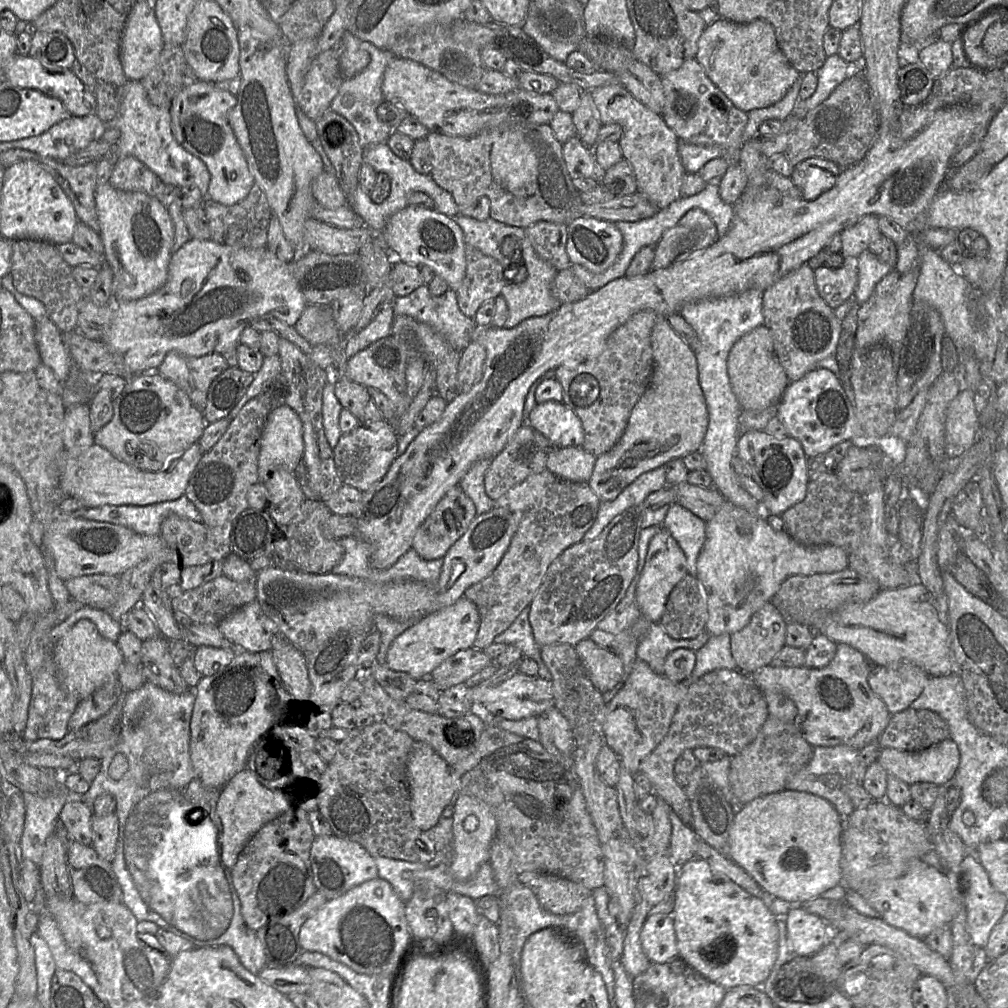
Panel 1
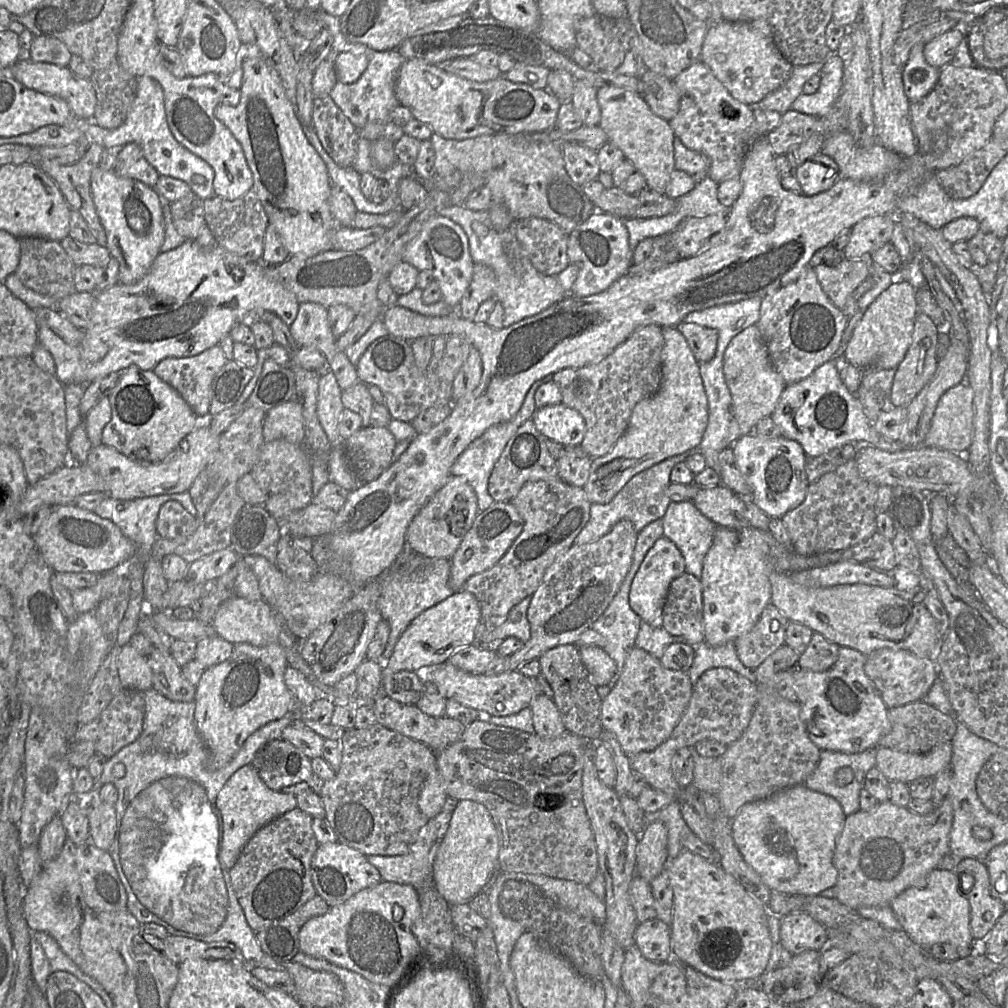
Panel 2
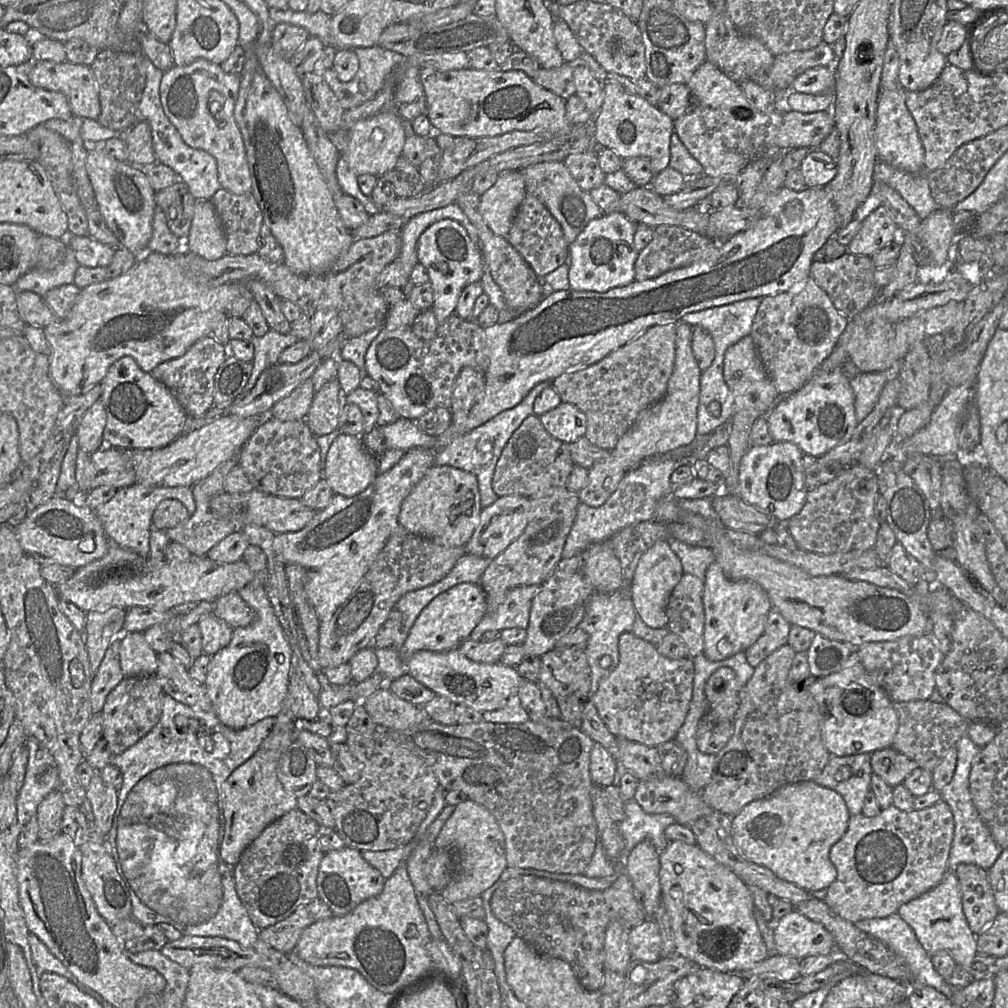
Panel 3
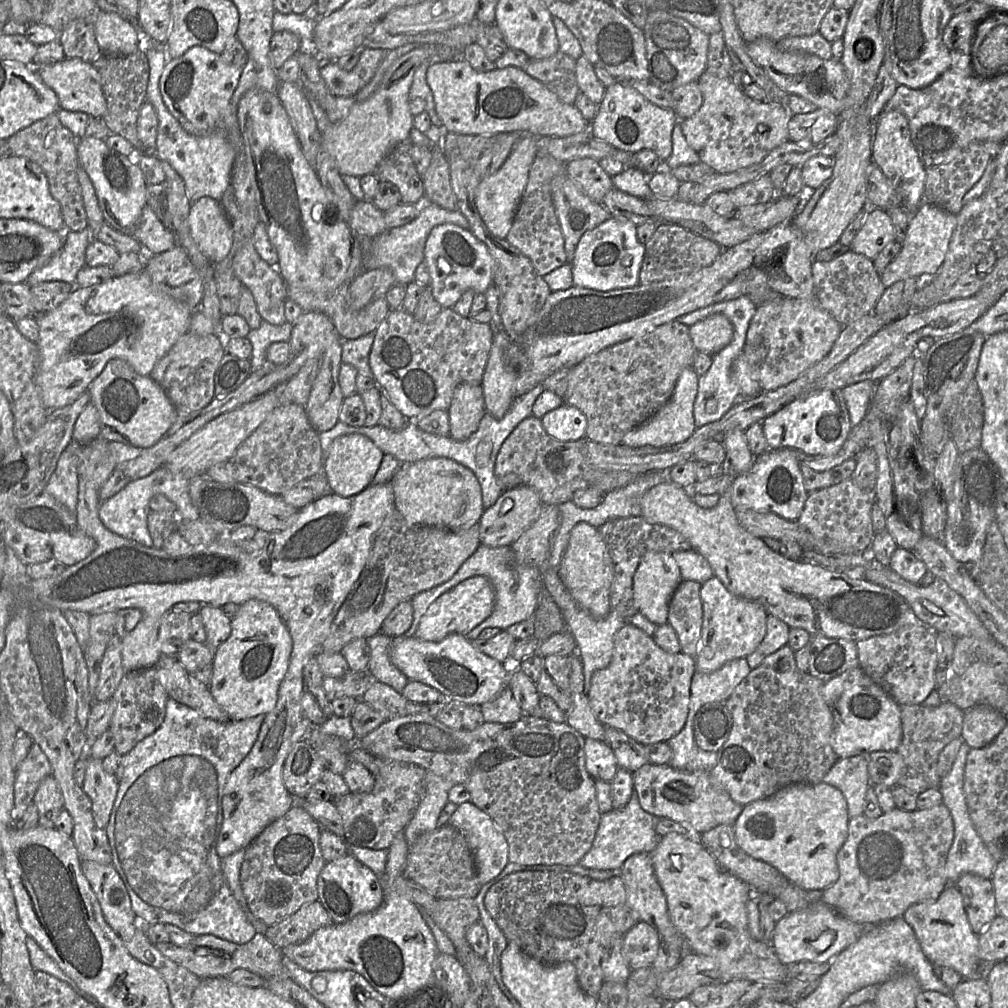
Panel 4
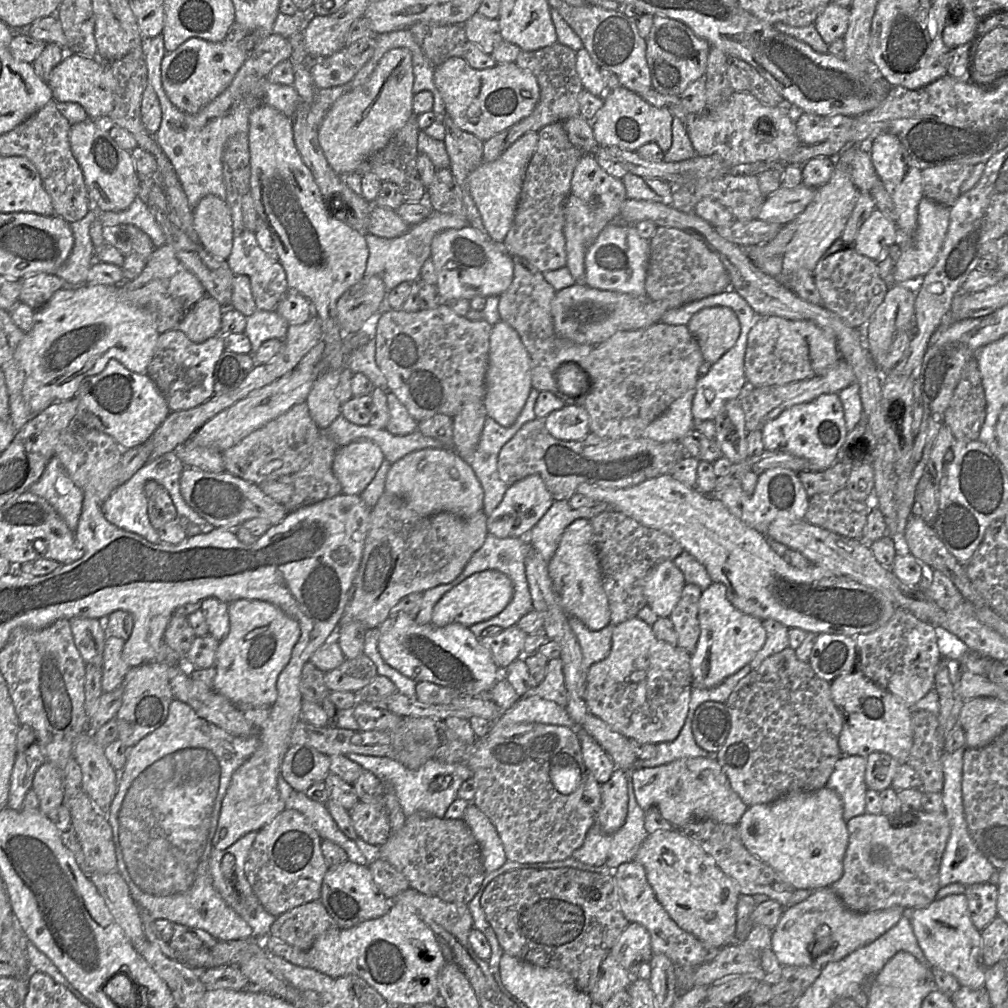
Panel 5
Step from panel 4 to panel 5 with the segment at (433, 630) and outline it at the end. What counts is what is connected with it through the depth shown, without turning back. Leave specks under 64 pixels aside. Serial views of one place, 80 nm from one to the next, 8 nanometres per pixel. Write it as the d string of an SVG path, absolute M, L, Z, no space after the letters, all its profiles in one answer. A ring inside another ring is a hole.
M493 569L477 572L448 591L437 602L433 608L430 623L437 627L444 627L457 622L470 627L499 614L508 605L512 596L513 584L507 575Z

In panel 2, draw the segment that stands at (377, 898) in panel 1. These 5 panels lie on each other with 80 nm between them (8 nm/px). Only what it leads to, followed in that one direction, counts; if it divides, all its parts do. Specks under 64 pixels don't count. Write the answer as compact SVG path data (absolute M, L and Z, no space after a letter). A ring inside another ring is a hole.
M381 881L375 886L357 892L344 903L330 907L324 915L309 919L299 931L299 948L309 956L325 959L362 975L370 982L387 986L387 991L408 975L427 954L420 948L411 932L413 923L420 915L419 895L413 886Z

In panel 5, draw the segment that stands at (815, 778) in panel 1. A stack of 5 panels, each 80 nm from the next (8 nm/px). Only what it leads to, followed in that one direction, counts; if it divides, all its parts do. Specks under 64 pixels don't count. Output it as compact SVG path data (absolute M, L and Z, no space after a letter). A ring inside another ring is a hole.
M842 755L836 762L826 786L834 790L843 803L843 819L850 819L865 813L866 757L858 755Z

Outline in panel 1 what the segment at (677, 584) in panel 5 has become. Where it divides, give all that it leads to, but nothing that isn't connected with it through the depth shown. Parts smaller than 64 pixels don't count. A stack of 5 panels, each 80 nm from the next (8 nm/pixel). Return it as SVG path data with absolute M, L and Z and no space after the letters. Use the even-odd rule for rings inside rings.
M662 527L649 543L644 567L636 588L636 602L642 615L652 623L659 623L669 594L687 573L683 550L670 532Z

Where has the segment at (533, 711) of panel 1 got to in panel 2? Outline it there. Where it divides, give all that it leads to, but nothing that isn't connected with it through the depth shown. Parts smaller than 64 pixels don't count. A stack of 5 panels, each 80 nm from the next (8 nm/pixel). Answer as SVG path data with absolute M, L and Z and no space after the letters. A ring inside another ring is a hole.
M446 661L440 665L427 667L424 677L435 684L443 697L491 716L515 714L529 707L531 700L541 693L537 680L521 674L518 670L503 671L495 675L471 674Z

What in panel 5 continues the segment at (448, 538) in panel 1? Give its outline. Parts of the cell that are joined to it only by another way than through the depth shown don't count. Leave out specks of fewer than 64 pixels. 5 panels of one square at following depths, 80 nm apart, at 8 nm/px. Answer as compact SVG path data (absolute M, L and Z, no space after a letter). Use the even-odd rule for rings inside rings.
M452 447L417 450L392 463L385 491L401 498L420 516L449 512L470 517L483 510L483 488L471 466Z

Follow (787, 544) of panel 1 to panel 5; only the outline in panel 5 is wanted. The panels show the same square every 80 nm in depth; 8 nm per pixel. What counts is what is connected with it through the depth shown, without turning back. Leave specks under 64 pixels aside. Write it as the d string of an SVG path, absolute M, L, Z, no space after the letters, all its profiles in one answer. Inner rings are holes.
M712 582L699 599L700 635L691 653L692 688L710 689L749 664L766 641L763 621L736 609L726 596L722 583Z

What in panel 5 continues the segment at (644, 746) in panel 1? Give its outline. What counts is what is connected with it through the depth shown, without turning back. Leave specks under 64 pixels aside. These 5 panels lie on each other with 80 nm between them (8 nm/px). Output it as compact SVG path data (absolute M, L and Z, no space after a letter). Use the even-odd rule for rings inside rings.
M637 616L615 625L609 655L594 663L587 674L584 699L589 713L628 739L639 743L659 744L675 740L689 709L692 690L690 661L691 654L657 639L651 626Z

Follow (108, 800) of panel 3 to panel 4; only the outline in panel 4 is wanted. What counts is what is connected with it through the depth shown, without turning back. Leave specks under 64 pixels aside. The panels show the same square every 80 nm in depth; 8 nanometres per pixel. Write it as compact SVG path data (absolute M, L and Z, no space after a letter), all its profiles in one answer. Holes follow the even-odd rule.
M86 753L85 758L87 764L82 788L91 800L97 826L106 829L117 796L119 781L115 774L105 772L103 760L92 758Z

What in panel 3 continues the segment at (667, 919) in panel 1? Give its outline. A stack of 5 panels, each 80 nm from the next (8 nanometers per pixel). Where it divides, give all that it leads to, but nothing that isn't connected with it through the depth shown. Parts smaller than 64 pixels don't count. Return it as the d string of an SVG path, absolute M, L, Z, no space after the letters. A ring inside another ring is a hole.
M647 919L629 932L631 959L654 963L661 959L661 935L654 919Z

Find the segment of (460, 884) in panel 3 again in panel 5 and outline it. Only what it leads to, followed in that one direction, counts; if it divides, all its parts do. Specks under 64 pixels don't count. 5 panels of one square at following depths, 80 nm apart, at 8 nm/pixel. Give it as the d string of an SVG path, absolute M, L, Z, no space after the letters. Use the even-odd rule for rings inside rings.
M470 803L464 811L462 820L471 829L480 846L486 874L502 867L507 862L507 858L503 843L490 819Z

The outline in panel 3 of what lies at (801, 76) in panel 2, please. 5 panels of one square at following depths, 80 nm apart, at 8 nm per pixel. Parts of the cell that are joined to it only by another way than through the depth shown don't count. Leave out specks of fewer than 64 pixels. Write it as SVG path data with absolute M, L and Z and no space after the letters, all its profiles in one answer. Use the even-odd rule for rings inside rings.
M824 41L809 50L775 55L770 69L770 90L784 99L791 91L792 82L798 75L810 68L827 66L834 57L832 46Z

